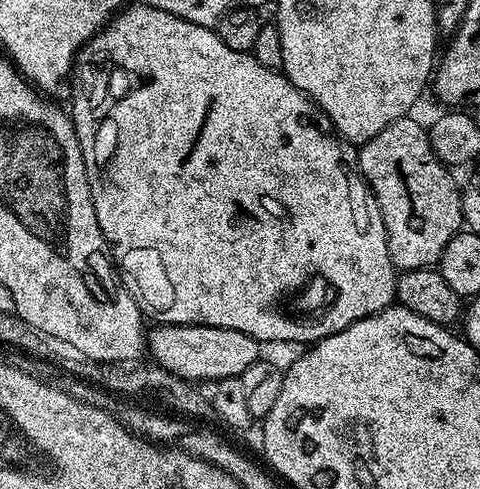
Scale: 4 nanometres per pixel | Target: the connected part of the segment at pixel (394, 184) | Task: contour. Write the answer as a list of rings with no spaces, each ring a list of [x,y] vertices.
[[[406,115],[395,119],[395,123],[383,127],[379,135],[364,142],[360,149],[355,160],[365,184],[369,187],[369,192],[373,195],[373,200],[377,202],[377,210],[385,224],[387,247],[394,266],[401,271],[436,266],[447,243],[451,243],[456,233],[462,232],[464,217],[461,206],[462,190],[457,187],[456,179],[449,174],[452,173],[450,166],[443,164],[435,155],[429,142],[428,128],[424,124],[421,126],[413,115]]]

